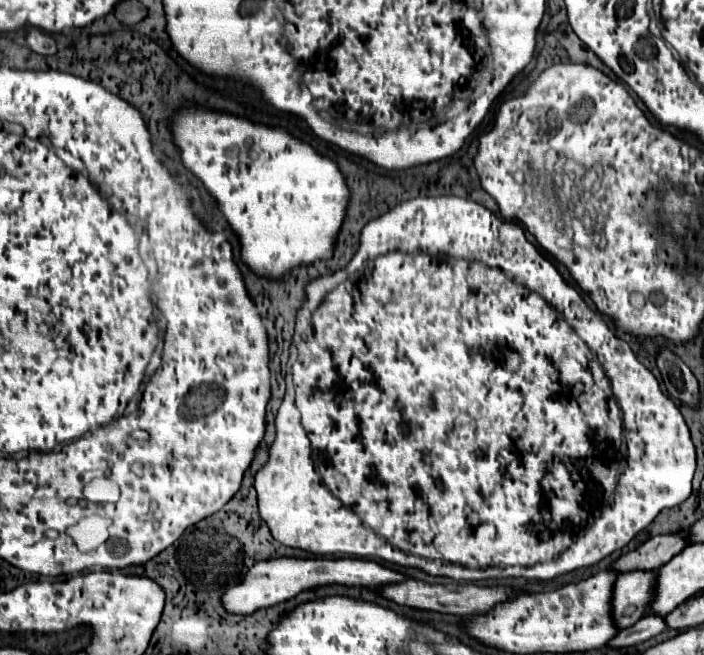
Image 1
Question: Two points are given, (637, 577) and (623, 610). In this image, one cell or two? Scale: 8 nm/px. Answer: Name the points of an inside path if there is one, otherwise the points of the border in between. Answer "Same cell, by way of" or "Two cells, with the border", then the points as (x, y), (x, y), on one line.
Same cell, by way of (621, 598)

